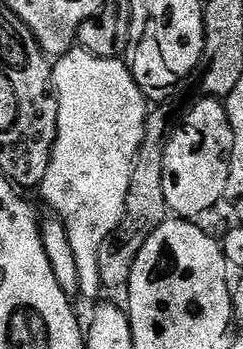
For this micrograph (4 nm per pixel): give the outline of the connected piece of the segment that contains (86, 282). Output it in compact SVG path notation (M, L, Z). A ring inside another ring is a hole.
M71 48L70 51L63 54L61 58L53 63L52 94L56 99L56 125L52 130L52 145L48 151L46 172L42 175L40 193L42 193L43 200L58 213L55 214L57 221L62 223L63 228L68 234L68 244L72 246L72 256L75 257L76 268L78 269L78 290L81 293L94 294L97 290L100 290L98 280L98 253L100 252L100 244L104 244L104 240L115 233L118 229L118 223L123 219L125 196L129 186L131 167L139 152L139 147L143 141L144 129L148 124L148 117L146 118L147 99L142 91L138 89L138 85L135 84L125 61L119 60L117 57L101 58L100 56L92 56L87 50L81 48Z

